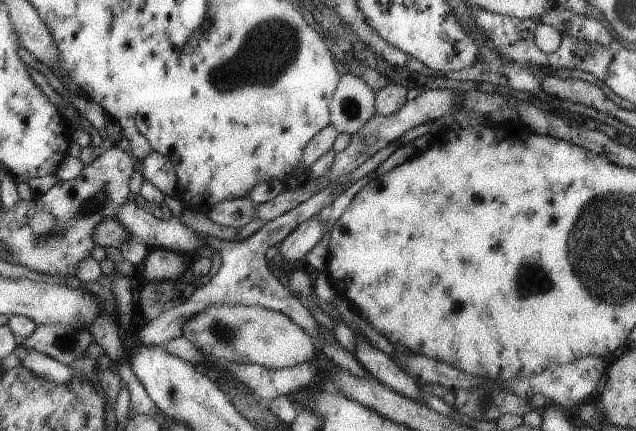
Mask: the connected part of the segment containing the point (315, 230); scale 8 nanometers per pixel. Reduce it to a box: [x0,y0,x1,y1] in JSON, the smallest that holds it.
[277,217,323,264]

